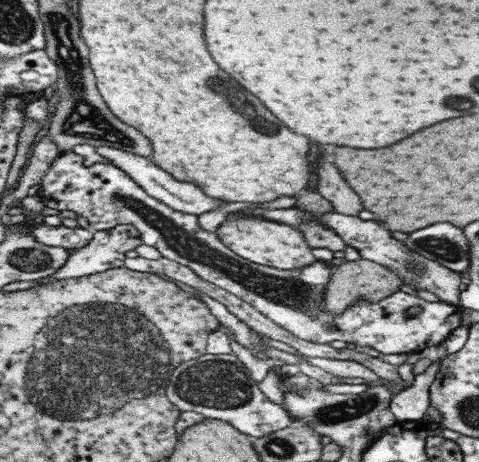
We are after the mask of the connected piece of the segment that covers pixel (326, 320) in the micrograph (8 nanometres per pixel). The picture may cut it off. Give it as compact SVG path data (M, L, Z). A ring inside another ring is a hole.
M71 150L59 152L52 159L52 164L44 173L38 187L40 187L39 198L44 206L48 207L48 209L56 209L59 212L73 211L75 214L81 215L88 222L91 232L111 229L116 225L134 226L140 233L141 243L153 247L162 258L178 263L183 267L188 267L200 279L242 299L277 326L284 328L287 332L304 341L319 344L328 344L330 341L344 341L344 343L354 343L359 350L375 349L383 355L390 355L391 353L417 354L426 347L434 347L434 345L444 342L450 332L460 325L463 310L461 306L455 307L442 302L428 303L428 301L423 301L420 297L408 295L408 293L402 293L402 291L396 291L377 303L357 302L342 311L342 313L338 313L338 315L322 311L321 296L335 263L324 263L316 260L314 264L308 265L306 268L292 270L280 270L251 263L227 249L218 240L216 234L207 233L197 227L195 215L174 211L174 209L170 209L170 207L166 207L166 205L154 199L154 197L150 197L122 169L118 169L112 164L106 164L106 162L92 163L86 167L82 156L74 154ZM412 306L418 306L422 310L416 315L409 316L406 314L406 310Z

